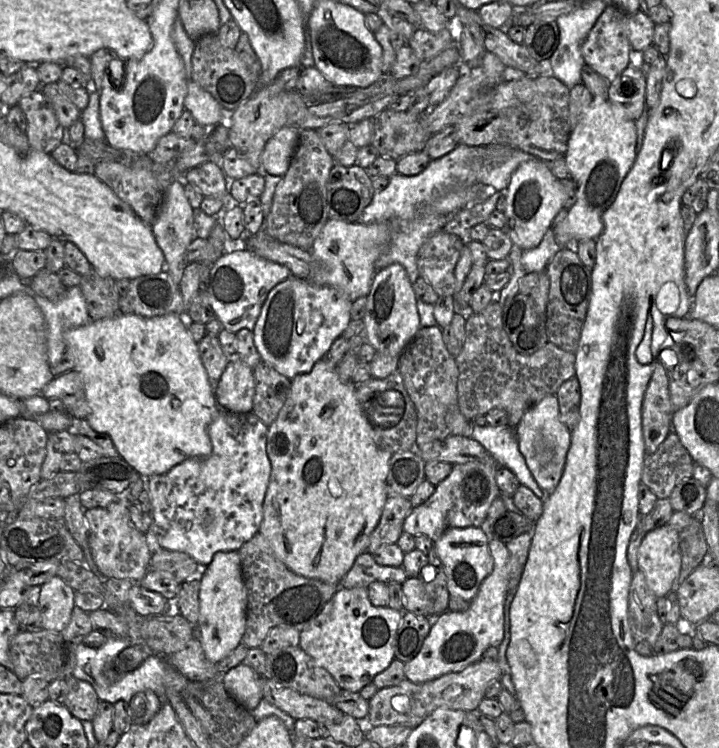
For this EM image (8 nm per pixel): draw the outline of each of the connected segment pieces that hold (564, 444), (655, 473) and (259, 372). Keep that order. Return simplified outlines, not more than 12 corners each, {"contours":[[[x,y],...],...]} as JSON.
{"contours":[[[556,395],[514,428],[533,478],[547,495],[563,475],[571,432]],[[671,431],[644,461],[641,483],[668,499],[694,461]],[[261,361],[253,369],[252,413],[270,427],[291,380]]]}

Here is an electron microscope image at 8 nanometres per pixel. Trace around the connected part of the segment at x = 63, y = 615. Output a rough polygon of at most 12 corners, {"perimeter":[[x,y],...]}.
{"perimeter":[[58,576],[41,585],[37,607],[44,630],[63,632],[76,607]]}

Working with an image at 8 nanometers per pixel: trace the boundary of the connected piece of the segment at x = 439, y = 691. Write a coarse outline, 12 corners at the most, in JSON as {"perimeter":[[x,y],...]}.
{"perimeter":[[497,661],[369,700],[372,727],[415,728],[438,708],[479,711]]}

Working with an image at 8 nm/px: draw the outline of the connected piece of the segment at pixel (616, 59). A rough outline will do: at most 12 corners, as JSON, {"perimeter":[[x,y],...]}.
{"perimeter":[[608,4],[581,45],[609,84],[631,63],[628,16]]}

